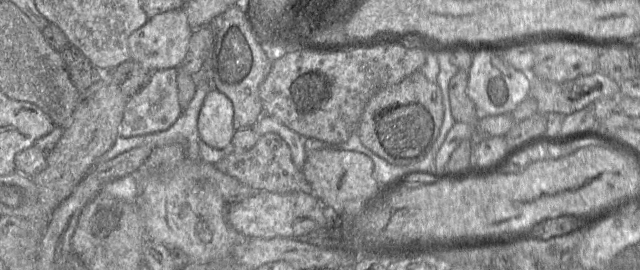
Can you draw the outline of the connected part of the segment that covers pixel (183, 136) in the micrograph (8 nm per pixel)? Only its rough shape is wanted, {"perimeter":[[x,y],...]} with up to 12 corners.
{"perimeter":[[200,80],[193,99],[167,130],[118,136],[97,162],[140,147],[179,144],[199,160],[198,116],[211,83]]}

